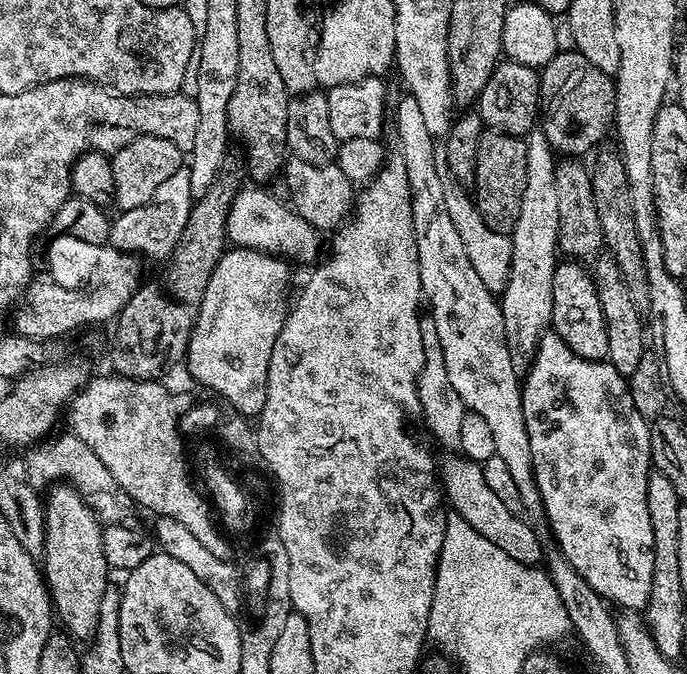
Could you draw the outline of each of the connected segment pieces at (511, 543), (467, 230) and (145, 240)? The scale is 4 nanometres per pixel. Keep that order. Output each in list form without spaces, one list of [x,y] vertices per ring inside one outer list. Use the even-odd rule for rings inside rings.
[[[459,459],[450,461],[443,470],[440,470],[440,486],[447,503],[449,500],[453,507],[452,510],[464,521],[469,522],[470,526],[487,541],[498,545],[510,558],[528,567],[537,565],[543,559],[544,546],[541,546],[535,530],[528,524],[530,522],[527,519],[524,519],[525,521],[520,519],[523,517],[508,510],[499,501],[494,490],[486,484],[483,467],[477,461]]]
[[[438,146],[434,150],[434,162],[438,162],[438,178],[442,178],[442,190],[446,194],[446,210],[450,213],[454,226],[458,229],[458,234],[462,238],[462,247],[466,250],[466,258],[470,258],[470,266],[474,266],[474,271],[478,273],[478,278],[482,278],[482,286],[486,286],[493,294],[503,292],[508,279],[510,278],[510,264],[512,262],[512,238],[507,232],[490,230],[486,222],[482,222],[482,214],[478,214],[473,193],[468,192],[461,181],[452,176],[446,162],[446,150],[443,146]],[[491,248],[497,248],[500,252],[492,252],[488,256]]]
[[[181,166],[177,172],[170,174],[170,178],[166,178],[166,182],[162,182],[162,186],[158,186],[158,190],[154,190],[154,198],[150,198],[150,202],[134,206],[134,210],[123,210],[117,220],[115,217],[111,221],[108,244],[118,251],[133,253],[140,258],[144,256],[168,258],[182,237],[193,203],[190,174],[187,167]]]

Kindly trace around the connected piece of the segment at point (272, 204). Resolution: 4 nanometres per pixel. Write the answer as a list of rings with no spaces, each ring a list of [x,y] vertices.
[[[244,186],[234,197],[230,206],[225,230],[227,239],[238,248],[257,248],[259,252],[270,252],[289,261],[312,260],[320,252],[321,233],[297,214],[295,208],[283,199],[271,196],[262,186]]]

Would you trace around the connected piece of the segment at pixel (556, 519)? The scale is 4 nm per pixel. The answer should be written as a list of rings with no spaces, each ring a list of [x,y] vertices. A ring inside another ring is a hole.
[[[549,330],[540,339],[540,345],[536,351],[536,357],[532,360],[532,366],[528,369],[522,380],[520,389],[522,398],[522,414],[526,422],[526,434],[530,434],[530,454],[534,458],[534,472],[536,474],[536,485],[540,491],[540,497],[544,503],[543,519],[548,520],[548,528],[552,531],[555,547],[574,566],[576,573],[585,580],[591,588],[603,596],[605,601],[613,605],[621,604],[624,610],[644,610],[648,607],[650,598],[650,578],[654,578],[654,529],[650,526],[650,510],[646,510],[646,482],[652,468],[652,455],[650,454],[650,424],[644,420],[638,412],[628,389],[628,381],[614,366],[607,362],[598,360],[587,360],[578,358],[558,338],[556,333]]]

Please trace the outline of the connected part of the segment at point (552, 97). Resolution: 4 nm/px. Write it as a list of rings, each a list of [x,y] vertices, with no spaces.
[[[575,50],[557,51],[550,62],[539,69],[539,127],[546,134],[552,151],[564,158],[584,158],[584,155],[609,134],[616,118],[616,86],[590,58]]]

